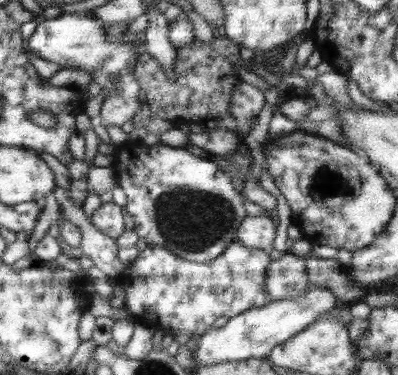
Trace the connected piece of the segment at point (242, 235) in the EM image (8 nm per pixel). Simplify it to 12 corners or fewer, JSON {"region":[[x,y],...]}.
{"region":[[270,215],[246,216],[236,240],[270,253],[276,226]]}

